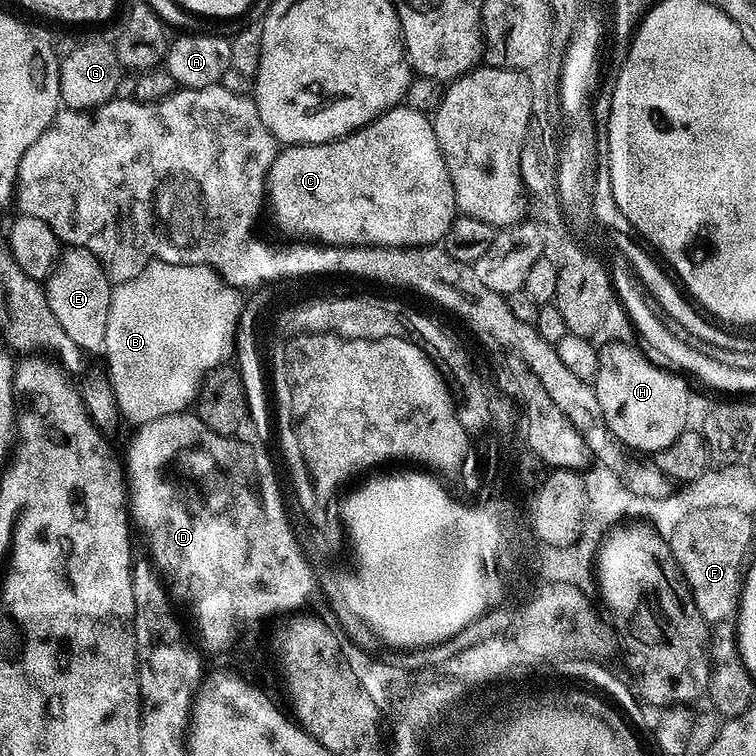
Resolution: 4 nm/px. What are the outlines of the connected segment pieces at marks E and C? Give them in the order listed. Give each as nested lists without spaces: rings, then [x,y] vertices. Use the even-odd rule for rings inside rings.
[[[65,247],[60,254],[60,261],[55,271],[48,277],[44,293],[46,302],[50,302],[50,310],[62,330],[74,341],[85,354],[103,353],[106,342],[106,322],[110,319],[110,298],[112,297],[113,281],[109,280],[108,273],[90,254],[90,250]]]
[[[397,106],[383,112],[377,120],[362,126],[357,132],[343,136],[341,140],[331,140],[325,144],[289,144],[281,147],[276,153],[276,161],[269,172],[269,191],[274,196],[274,204],[280,216],[292,228],[305,232],[305,237],[319,240],[327,244],[373,244],[374,246],[390,246],[391,248],[417,248],[423,244],[439,245],[444,235],[450,230],[453,220],[458,215],[454,186],[450,182],[450,174],[446,170],[446,162],[442,158],[442,150],[438,146],[438,138],[434,134],[431,119],[425,113],[407,106]]]

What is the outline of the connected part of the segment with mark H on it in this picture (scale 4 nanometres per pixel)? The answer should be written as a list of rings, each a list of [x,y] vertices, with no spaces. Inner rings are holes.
[[[612,344],[608,349],[600,352],[600,365],[594,387],[598,394],[598,406],[602,406],[602,414],[606,418],[608,428],[617,440],[633,453],[655,454],[670,446],[689,427],[687,382],[689,383],[683,375],[660,368],[648,360],[639,347],[631,348],[628,344]]]

